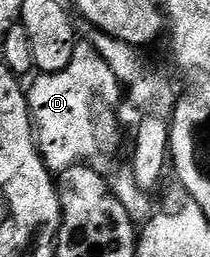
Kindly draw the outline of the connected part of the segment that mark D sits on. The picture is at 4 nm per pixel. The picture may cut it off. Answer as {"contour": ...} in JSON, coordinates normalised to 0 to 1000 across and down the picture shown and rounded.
{"contour":[[[381,160],[371,175],[357,183],[357,198],[348,202],[348,233],[329,249],[329,265],[310,265],[290,280],[252,280],[248,288],[186,288],[176,311],[186,319],[167,319],[152,335],[133,331],[124,339],[129,354],[129,401],[138,405],[138,436],[148,440],[148,479],[167,486],[167,541],[176,545],[176,560],[186,564],[186,588],[195,591],[195,607],[214,623],[214,638],[238,654],[248,677],[276,685],[286,677],[310,673],[329,654],[348,654],[352,646],[419,646],[424,654],[443,654],[467,677],[495,693],[519,716],[519,732],[533,747],[557,763],[557,778],[576,778],[576,794],[595,794],[595,809],[614,825],[614,840],[633,860],[643,860],[648,883],[676,887],[695,879],[710,856],[729,856],[748,829],[748,805],[719,790],[724,759],[714,751],[690,747],[671,732],[652,732],[652,700],[633,685],[633,669],[624,665],[624,634],[619,626],[590,623],[586,630],[567,619],[567,366],[576,381],[576,331],[557,304],[543,292],[538,268],[519,265],[519,249],[500,241],[500,233],[452,198],[448,183],[419,160]]]}

